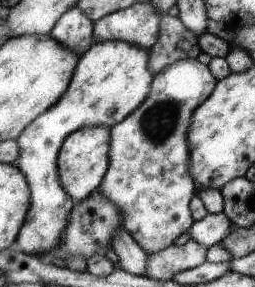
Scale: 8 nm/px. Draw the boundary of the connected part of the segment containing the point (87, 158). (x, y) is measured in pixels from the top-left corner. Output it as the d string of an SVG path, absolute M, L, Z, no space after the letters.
M105 126L80 129L69 136L60 155L60 174L69 195L78 203L92 195L108 173L111 129Z

